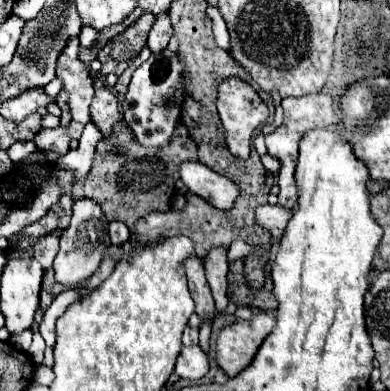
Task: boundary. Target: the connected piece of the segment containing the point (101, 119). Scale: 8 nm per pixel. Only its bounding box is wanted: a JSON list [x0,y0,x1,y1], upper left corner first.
[90,82,122,136]

